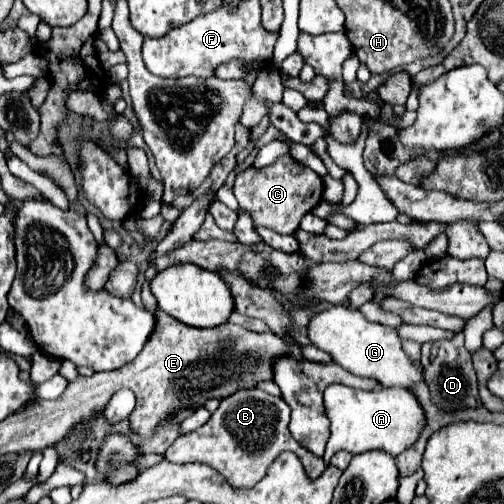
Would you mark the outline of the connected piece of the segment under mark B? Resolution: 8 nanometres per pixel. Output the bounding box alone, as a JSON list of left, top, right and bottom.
[164,388,326,490]

